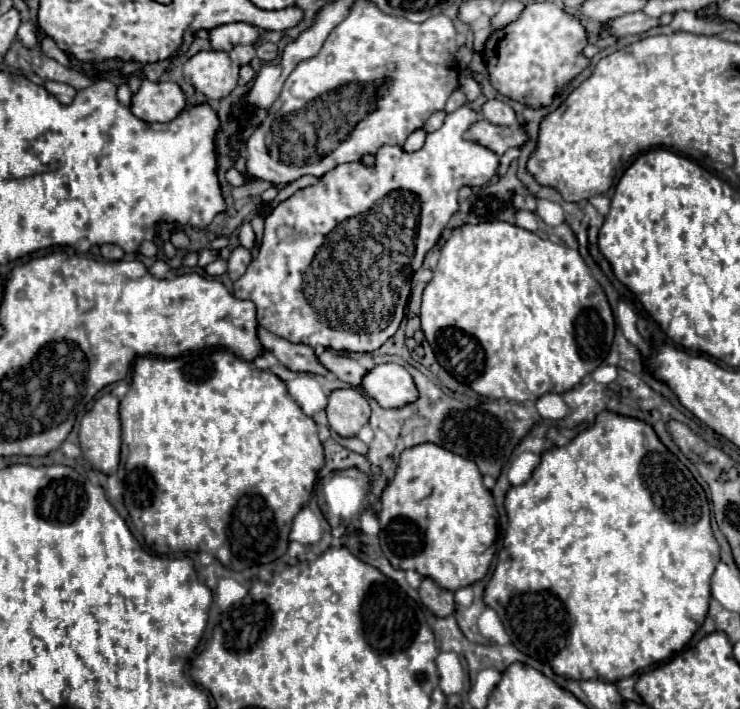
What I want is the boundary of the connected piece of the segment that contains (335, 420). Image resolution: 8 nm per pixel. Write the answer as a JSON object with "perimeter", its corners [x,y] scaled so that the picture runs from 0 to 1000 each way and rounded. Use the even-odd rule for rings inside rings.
{"perimeter":[[[481,547],[451,550],[443,561],[441,584],[446,604],[462,618],[473,618],[481,615],[492,598],[497,598],[500,570]]]}

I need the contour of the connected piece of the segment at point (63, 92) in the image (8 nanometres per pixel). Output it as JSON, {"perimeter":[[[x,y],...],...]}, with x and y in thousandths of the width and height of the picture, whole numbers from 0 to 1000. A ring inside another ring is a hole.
{"perimeter":[[[70,113],[59,116],[59,124],[62,124],[70,135],[76,135],[84,147],[95,147],[95,144],[100,141],[100,135],[103,135],[103,127],[100,127],[97,121],[92,121],[92,118],[78,118],[78,116],[70,116]]]}

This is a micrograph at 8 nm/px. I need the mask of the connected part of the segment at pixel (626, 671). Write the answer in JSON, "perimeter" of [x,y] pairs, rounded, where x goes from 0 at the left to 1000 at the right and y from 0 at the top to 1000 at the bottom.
{"perimeter":[[[814,581],[805,590],[805,598],[781,612],[768,629],[735,638],[732,652],[719,666],[719,674],[708,685],[692,685],[686,691],[681,714],[686,722],[686,750],[681,756],[681,776],[673,787],[681,790],[681,795],[673,795],[668,815],[657,827],[654,849],[673,863],[681,889],[692,900],[692,908],[703,920],[741,937],[754,953],[770,959],[811,956],[816,962],[835,962],[862,945],[903,931],[911,920],[919,920],[951,880],[959,849],[959,815],[973,793],[973,770],[962,753],[957,705],[932,663],[889,621],[886,609],[873,595]]]}

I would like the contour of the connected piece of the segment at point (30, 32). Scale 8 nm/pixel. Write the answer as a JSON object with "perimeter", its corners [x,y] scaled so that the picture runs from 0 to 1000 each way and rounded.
{"perimeter":[[[32,28],[27,42],[24,42],[24,54],[35,62],[35,68],[46,68],[51,62],[51,48],[49,48],[49,37],[41,28]]]}

